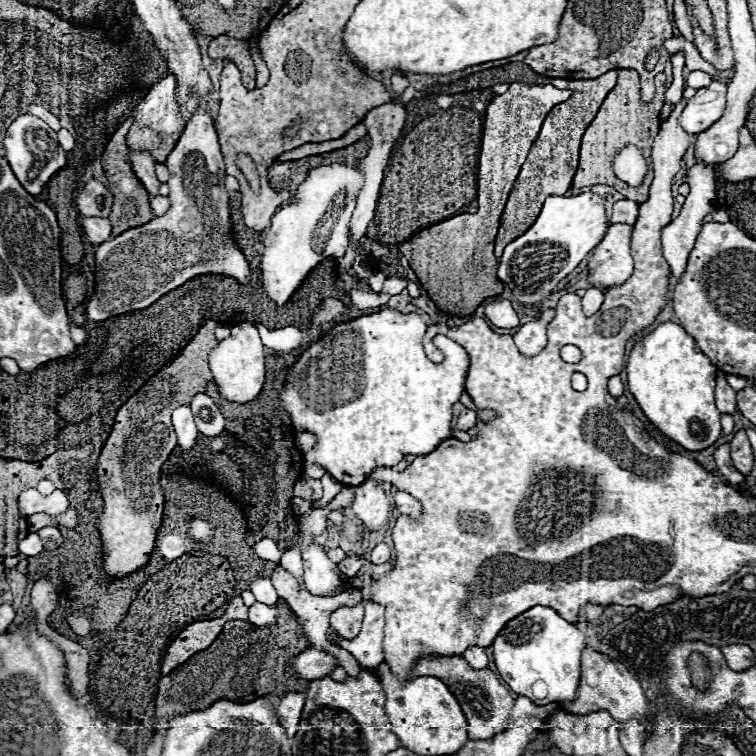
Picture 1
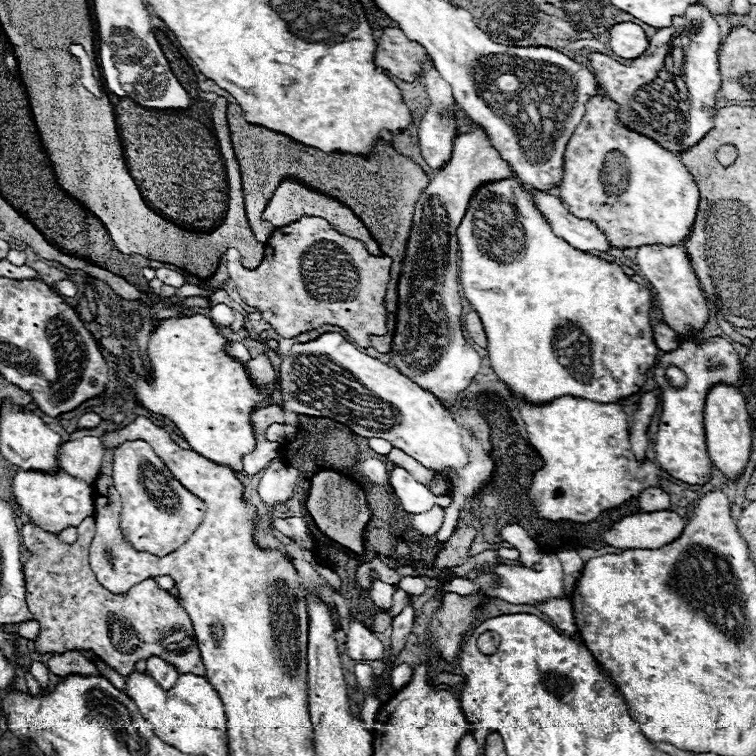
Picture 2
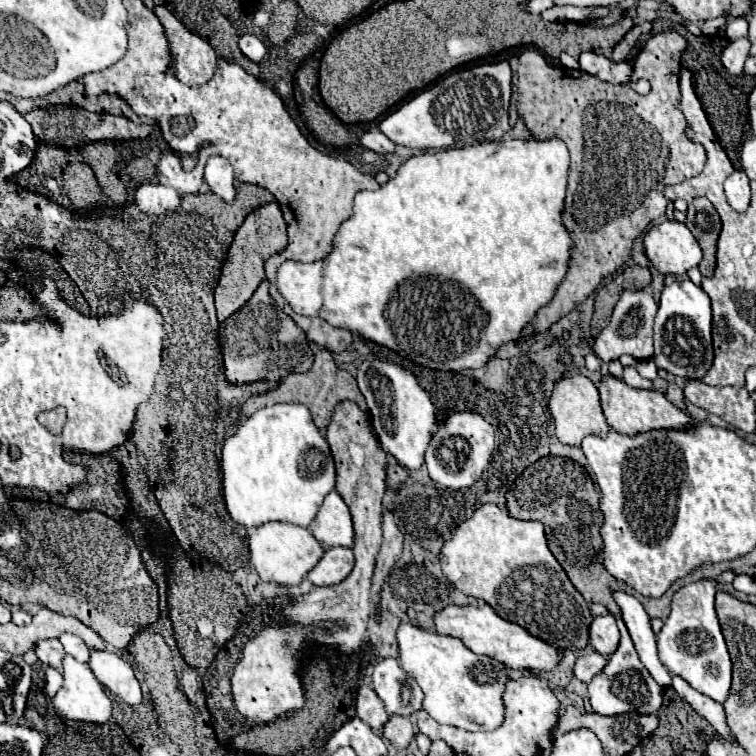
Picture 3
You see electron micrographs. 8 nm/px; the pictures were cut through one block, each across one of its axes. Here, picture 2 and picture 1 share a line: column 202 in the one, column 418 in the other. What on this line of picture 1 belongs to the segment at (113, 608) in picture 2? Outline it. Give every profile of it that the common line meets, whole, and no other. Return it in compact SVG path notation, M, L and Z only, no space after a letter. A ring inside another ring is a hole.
M442 656L442 658L426 658L420 660L414 668L414 674L418 676L436 676L446 682L446 686L452 690L452 694L458 698L466 720L468 720L468 734L470 740L490 740L498 734L502 734L512 720L512 708L514 698L512 694L500 684L500 680L494 676L492 670L472 670L470 664L462 656Z

